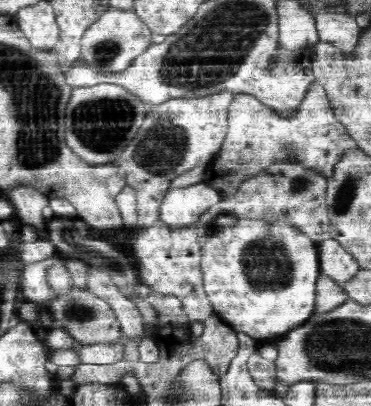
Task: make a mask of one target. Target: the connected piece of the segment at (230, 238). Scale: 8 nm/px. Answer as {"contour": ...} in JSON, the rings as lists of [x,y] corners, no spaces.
{"contour":[[[238,219],[236,225],[232,227],[220,227],[218,231],[214,231],[206,243],[202,243],[201,247],[201,275],[203,276],[203,284],[209,303],[212,304],[214,314],[217,315],[224,323],[228,324],[236,332],[246,333],[246,336],[256,340],[278,339],[278,335],[285,335],[288,331],[301,326],[315,313],[316,303],[316,285],[319,279],[318,275],[322,275],[319,264],[319,250],[316,241],[306,236],[304,232],[300,232],[292,223],[284,220],[275,220],[266,222],[264,219]]]}

